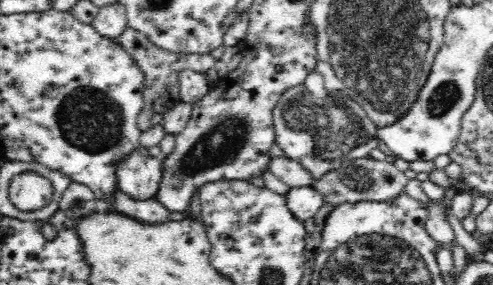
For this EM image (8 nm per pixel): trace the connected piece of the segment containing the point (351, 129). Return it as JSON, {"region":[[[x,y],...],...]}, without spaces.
{"region":[[[317,71],[310,72],[303,84],[280,95],[273,109],[274,143],[287,159],[301,165],[317,183],[325,173],[337,169],[344,161],[364,158],[377,147],[378,129],[367,118],[363,107],[344,92],[329,92]]]}

